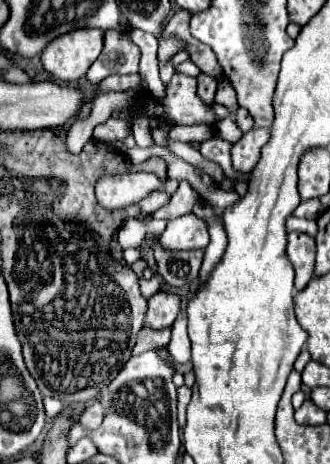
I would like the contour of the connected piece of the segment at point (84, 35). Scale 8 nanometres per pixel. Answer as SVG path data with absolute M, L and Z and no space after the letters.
M73 30L47 44L47 48L41 52L41 64L51 76L63 82L73 82L85 76L93 60L99 56L101 48L103 30Z

